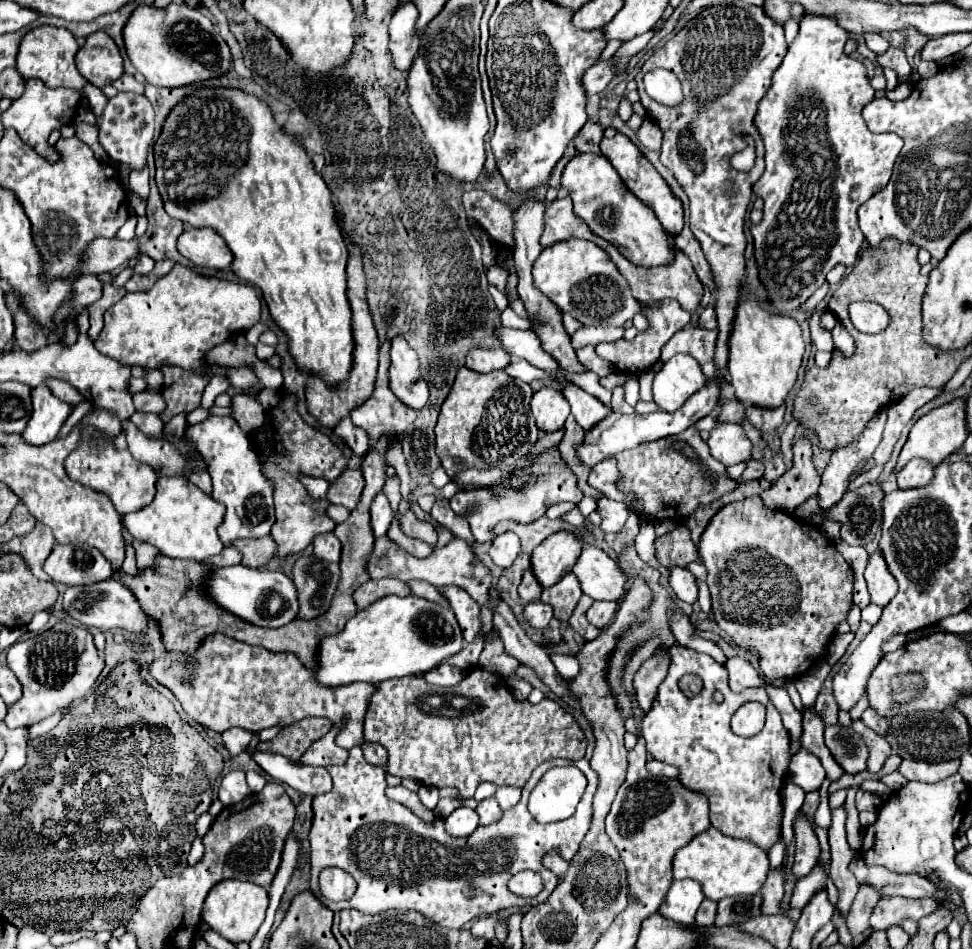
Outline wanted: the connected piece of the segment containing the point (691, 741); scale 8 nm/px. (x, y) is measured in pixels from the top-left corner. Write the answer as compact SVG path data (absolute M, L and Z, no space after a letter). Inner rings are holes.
M680 644L670 646L670 654L672 654L672 664L668 668L668 676L658 688L658 696L656 696L652 710L642 720L642 736L646 740L646 748L656 760L678 768L678 772L680 772L678 780L684 788L696 790L708 798L710 822L714 828L718 828L724 836L750 840L750 842L758 844L764 852L768 852L780 840L782 818L784 818L782 786L784 786L784 774L788 772L788 764L792 758L790 736L782 724L780 712L774 708L774 704L764 688L746 688L742 694L734 694L728 684L726 666L718 664L712 656L700 654L700 652L680 646ZM684 674L702 674L704 688L691 699L684 696L676 684ZM715 691L720 691L724 696L724 700L720 704L713 698ZM746 698L760 698L760 702L768 708L764 730L752 738L734 736L734 732L730 730L730 718L732 718L734 710L738 710L738 706L744 704Z

